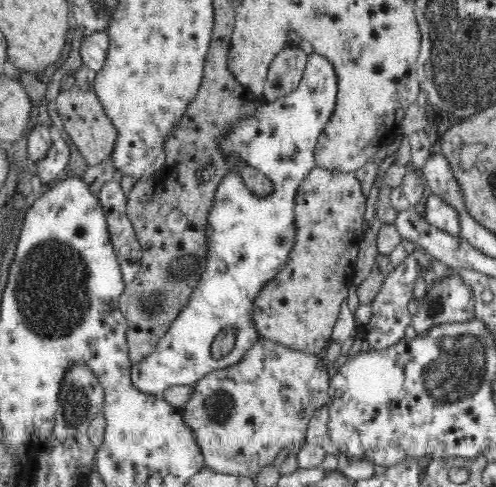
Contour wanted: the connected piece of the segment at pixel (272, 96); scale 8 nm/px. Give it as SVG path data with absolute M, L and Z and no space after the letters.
M292 47L282 50L270 65L264 84L263 100L272 102L294 92L302 80L306 64L307 55L301 48Z

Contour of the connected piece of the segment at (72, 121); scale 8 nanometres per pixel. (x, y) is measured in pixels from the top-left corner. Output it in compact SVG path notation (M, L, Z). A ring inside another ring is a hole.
M74 86L68 92L60 92L56 98L56 110L69 135L69 140L76 144L76 148L88 165L100 164L110 156L117 139L117 130L106 116L101 102L92 90Z

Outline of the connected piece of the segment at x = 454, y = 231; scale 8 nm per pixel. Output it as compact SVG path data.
M427 194L420 206L421 214L434 228L452 236L460 234L460 215L456 207L443 202L438 196Z

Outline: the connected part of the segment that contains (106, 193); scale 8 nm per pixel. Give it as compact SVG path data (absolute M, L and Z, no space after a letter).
M119 180L105 182L97 195L102 203L102 212L106 217L107 229L114 252L118 257L124 282L134 280L140 270L142 249L135 238L134 228L126 216L127 195L123 192Z

